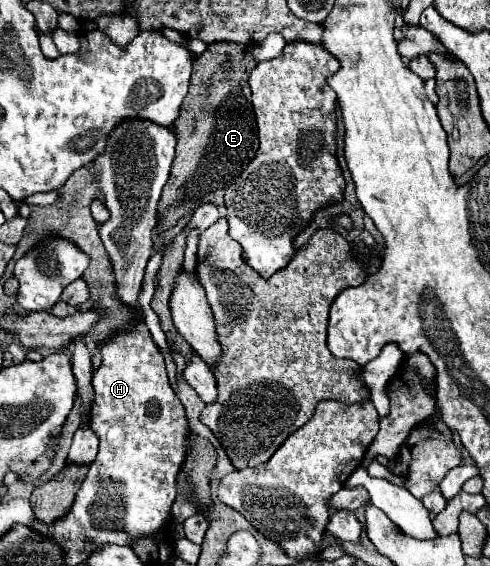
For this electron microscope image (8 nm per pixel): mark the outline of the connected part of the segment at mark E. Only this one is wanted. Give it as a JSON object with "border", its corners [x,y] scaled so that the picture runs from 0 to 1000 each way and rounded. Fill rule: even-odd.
{"border":[[[486,76],[424,80],[424,87],[396,104],[388,161],[371,182],[363,210],[351,221],[363,242],[359,281],[322,359],[322,398],[314,401],[318,415],[351,405],[408,362],[433,359],[453,366],[461,330],[473,327],[473,320],[518,281],[527,267],[527,228],[506,154],[506,136],[518,118],[522,108],[514,108],[510,83]],[[461,104],[469,104],[473,118],[457,136],[449,122]]]}

